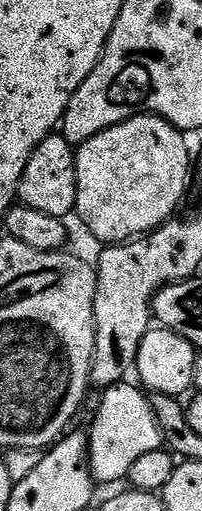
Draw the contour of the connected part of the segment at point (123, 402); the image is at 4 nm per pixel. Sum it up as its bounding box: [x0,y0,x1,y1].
[87,380,163,483]

